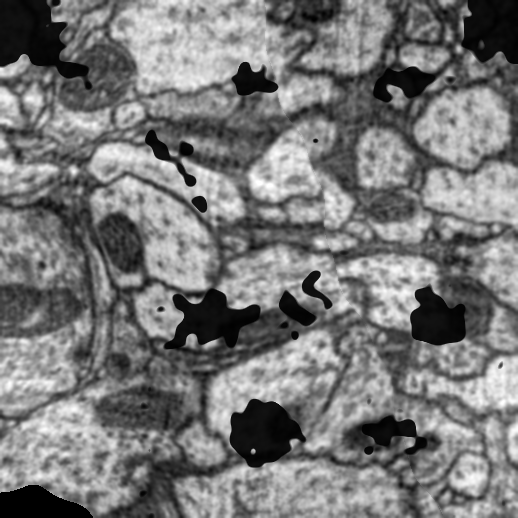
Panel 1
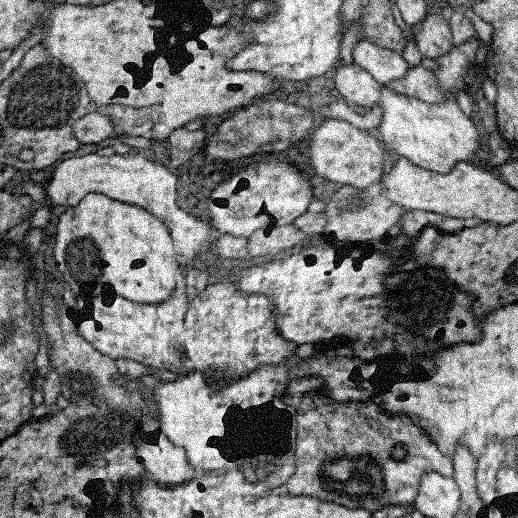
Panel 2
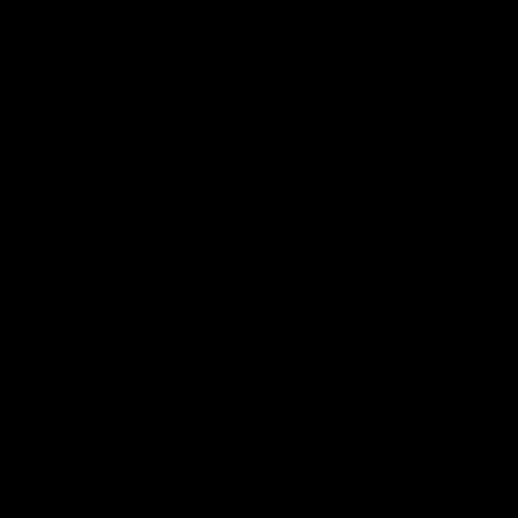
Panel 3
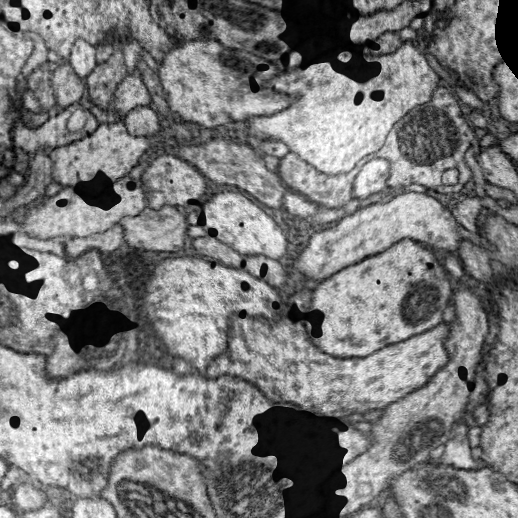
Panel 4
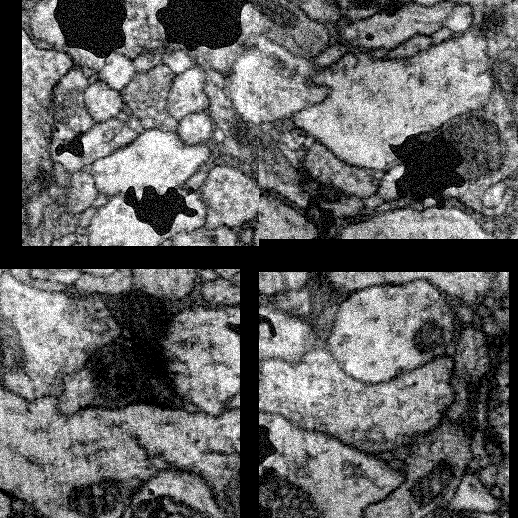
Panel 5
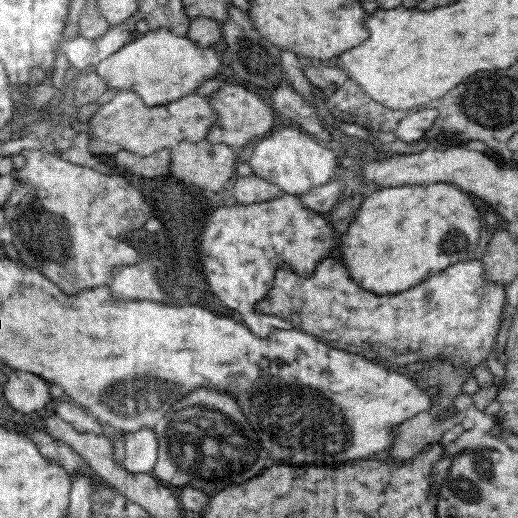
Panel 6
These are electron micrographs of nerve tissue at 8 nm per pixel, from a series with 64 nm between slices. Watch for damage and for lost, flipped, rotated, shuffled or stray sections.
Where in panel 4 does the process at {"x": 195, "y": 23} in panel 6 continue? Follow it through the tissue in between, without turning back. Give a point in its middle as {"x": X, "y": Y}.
{"x": 142, "y": 120}

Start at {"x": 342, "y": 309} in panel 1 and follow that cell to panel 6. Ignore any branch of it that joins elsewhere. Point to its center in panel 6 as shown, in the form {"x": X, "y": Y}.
{"x": 455, "y": 316}

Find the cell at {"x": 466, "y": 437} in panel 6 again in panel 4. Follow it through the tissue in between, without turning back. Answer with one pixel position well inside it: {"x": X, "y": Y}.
{"x": 458, "y": 453}

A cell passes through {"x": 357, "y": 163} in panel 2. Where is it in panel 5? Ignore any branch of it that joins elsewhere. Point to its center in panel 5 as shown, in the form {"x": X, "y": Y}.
{"x": 233, "y": 199}

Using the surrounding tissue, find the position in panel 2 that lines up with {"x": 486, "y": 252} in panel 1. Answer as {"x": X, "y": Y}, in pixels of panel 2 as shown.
{"x": 458, "y": 244}

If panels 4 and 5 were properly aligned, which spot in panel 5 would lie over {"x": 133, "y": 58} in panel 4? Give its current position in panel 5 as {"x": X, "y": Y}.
{"x": 184, "y": 65}

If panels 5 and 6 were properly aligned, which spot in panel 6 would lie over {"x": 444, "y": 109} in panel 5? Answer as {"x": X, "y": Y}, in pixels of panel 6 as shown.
{"x": 471, "y": 62}

